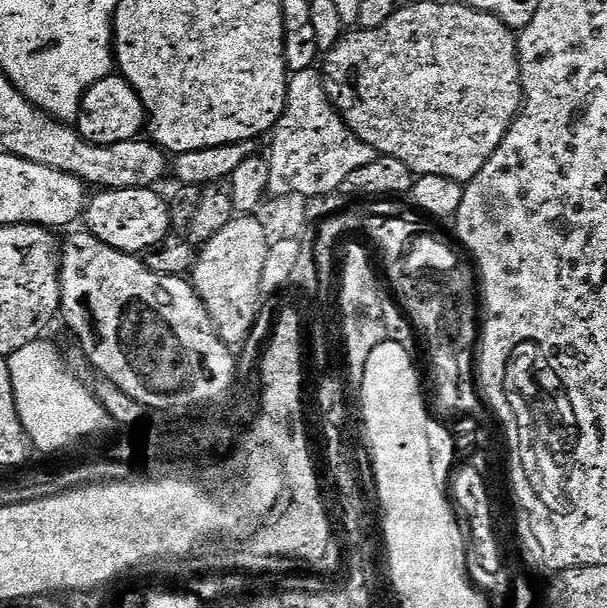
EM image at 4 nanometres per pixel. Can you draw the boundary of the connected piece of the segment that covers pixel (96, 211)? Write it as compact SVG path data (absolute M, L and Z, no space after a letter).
M155 187L97 191L86 205L87 231L119 252L151 252L172 232L172 209L169 201L163 200L156 191Z

